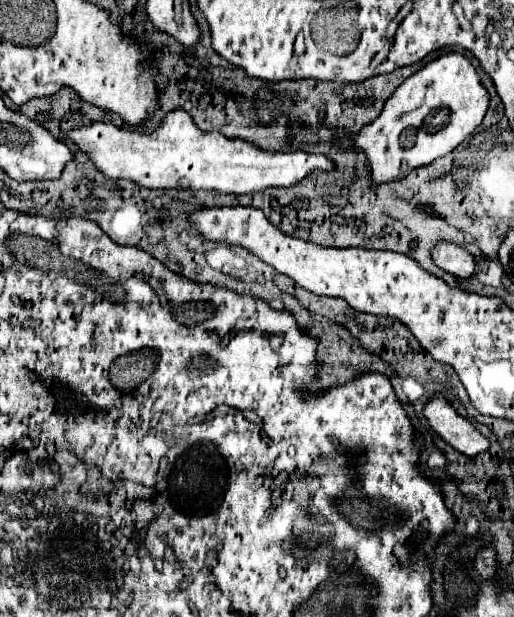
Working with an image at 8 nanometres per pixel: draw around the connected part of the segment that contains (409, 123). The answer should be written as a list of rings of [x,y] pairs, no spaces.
[[[446,53],[434,59],[432,63],[424,65],[418,73],[408,77],[384,103],[382,113],[368,125],[362,127],[360,133],[350,133],[346,129],[330,129],[330,127],[298,127],[290,135],[292,143],[332,143],[340,151],[348,153],[364,153],[368,159],[368,171],[370,171],[370,185],[382,185],[390,181],[404,179],[410,171],[424,167],[438,157],[444,157],[452,149],[456,149],[484,119],[484,113],[488,109],[488,93],[480,85],[480,79],[472,67],[472,63],[462,57],[460,53]]]

